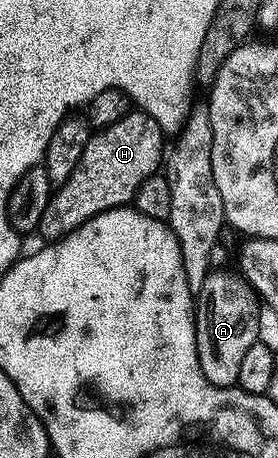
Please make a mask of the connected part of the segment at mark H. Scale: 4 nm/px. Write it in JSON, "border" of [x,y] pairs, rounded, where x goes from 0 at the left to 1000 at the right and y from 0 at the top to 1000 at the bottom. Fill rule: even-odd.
{"border":[[[464,242],[439,260],[424,260],[424,269],[378,282],[342,284],[320,297],[309,330],[295,330],[295,347],[281,347],[281,365],[266,365],[266,373],[252,373],[252,391],[237,391],[237,400],[209,406],[183,434],[173,437],[165,461],[151,461],[140,515],[173,517],[158,522],[230,517],[381,456],[471,450],[489,437],[496,408],[511,408],[522,389],[579,367],[583,345],[597,334],[590,299],[597,299],[594,284],[576,279],[572,269],[536,247],[500,242]]]}

